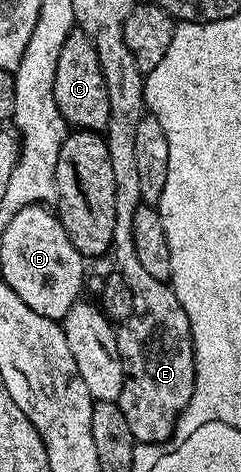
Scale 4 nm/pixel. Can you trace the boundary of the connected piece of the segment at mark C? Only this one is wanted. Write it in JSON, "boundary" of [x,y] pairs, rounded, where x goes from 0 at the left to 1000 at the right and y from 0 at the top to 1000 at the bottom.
{"boundary":[[[295,64],[270,76],[253,119],[237,119],[237,161],[220,169],[220,208],[282,269],[311,275],[427,280],[465,265],[452,186],[436,186],[436,161],[402,127],[402,102],[349,64]]]}

